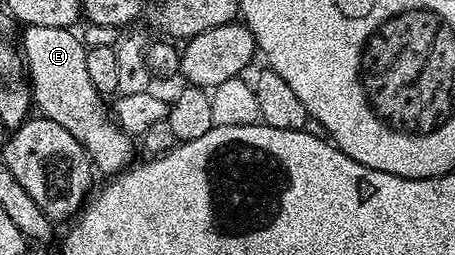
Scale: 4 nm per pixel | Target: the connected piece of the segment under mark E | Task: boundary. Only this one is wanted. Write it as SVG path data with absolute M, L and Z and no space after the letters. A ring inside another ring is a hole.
M27 26L23 31L22 59L26 65L28 83L32 86L32 103L39 115L64 126L83 144L89 159L99 171L101 168L107 174L123 172L133 163L134 140L119 127L109 109L104 109L105 97L94 90L94 81L90 79L86 67L88 48L83 39L77 33L75 36L72 28Z

